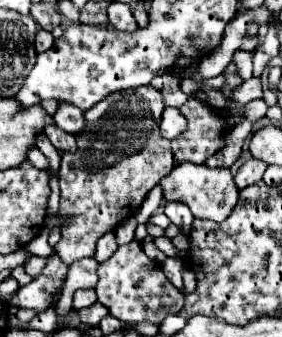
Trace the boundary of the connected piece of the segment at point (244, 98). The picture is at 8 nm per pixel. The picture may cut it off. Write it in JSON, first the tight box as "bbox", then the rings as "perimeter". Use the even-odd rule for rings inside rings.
{"bbox":[231,77,263,105],"perimeter":[[[251,77],[244,81],[241,87],[235,89],[231,99],[239,101],[239,103],[246,105],[254,99],[261,98],[263,96],[263,86],[260,77]]]}

